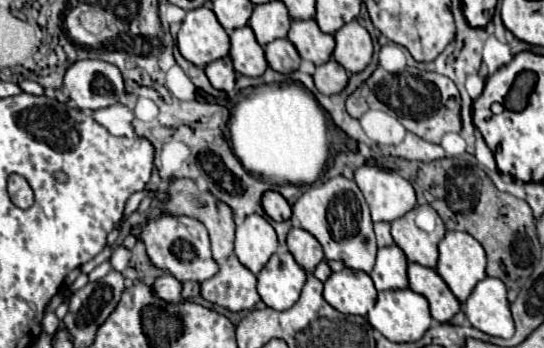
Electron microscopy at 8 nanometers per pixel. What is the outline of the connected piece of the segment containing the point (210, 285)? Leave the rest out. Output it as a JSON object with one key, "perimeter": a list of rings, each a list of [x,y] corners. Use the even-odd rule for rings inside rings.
{"perimeter":[[[230,254],[220,264],[220,272],[214,278],[202,282],[202,296],[232,312],[250,310],[260,302],[256,276],[238,262],[236,254]]]}

